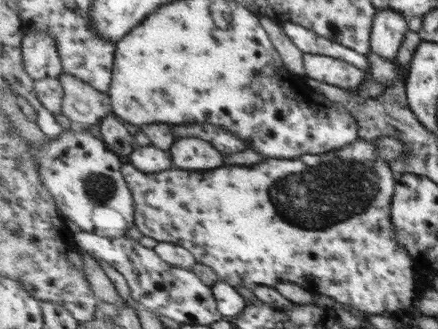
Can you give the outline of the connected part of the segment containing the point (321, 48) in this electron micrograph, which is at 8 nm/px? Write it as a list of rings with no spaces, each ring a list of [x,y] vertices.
[[[286,22],[284,29],[296,47],[299,47],[305,54],[327,55],[343,59],[364,71],[371,67],[369,54],[362,55],[352,48],[318,35],[303,25]]]

